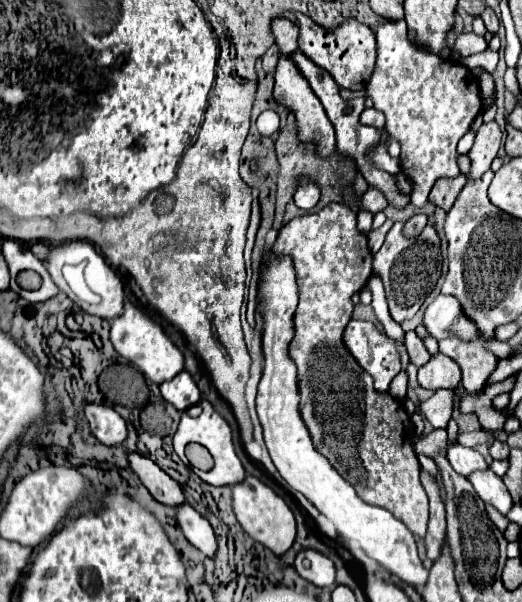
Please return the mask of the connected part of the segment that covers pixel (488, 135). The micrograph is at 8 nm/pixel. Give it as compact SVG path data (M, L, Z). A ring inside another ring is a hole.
M488 122L488 124L480 126L474 146L468 154L472 160L472 170L470 170L468 178L480 178L490 168L492 160L496 158L498 148L500 148L500 140L502 140L502 132L496 122Z

